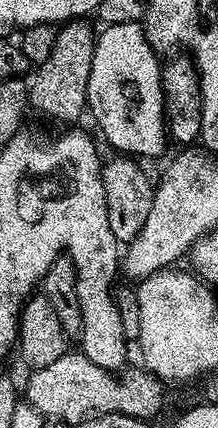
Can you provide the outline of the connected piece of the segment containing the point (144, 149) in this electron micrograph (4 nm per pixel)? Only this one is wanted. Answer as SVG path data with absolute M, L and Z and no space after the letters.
M138 22L106 25L96 34L91 59L88 112L93 112L105 141L118 154L134 158L165 153L165 96L161 90L159 54L151 47Z

